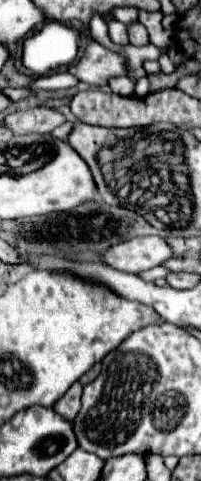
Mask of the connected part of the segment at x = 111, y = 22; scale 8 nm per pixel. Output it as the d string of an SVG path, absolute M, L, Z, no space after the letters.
M108 19L108 37L116 43L116 45L128 45L128 33L126 33L126 25L116 21L116 19Z

